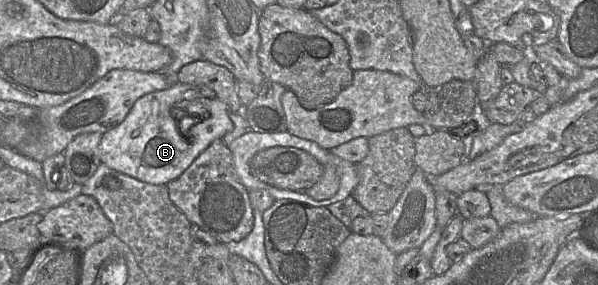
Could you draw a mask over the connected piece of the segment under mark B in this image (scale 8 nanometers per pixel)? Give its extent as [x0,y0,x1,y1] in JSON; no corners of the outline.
[99,81,234,185]

